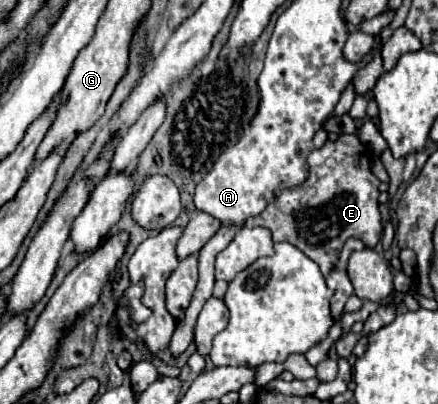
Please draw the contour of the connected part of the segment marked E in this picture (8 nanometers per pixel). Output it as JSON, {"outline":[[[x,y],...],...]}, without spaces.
{"outline":[[[339,135],[337,141],[327,141],[321,149],[311,151],[307,163],[311,171],[307,181],[295,189],[281,191],[275,203],[245,225],[271,229],[275,243],[287,241],[299,247],[327,277],[349,237],[361,239],[367,247],[375,247],[379,243],[383,231],[377,201],[381,181],[371,171],[371,151],[357,135]]]}

